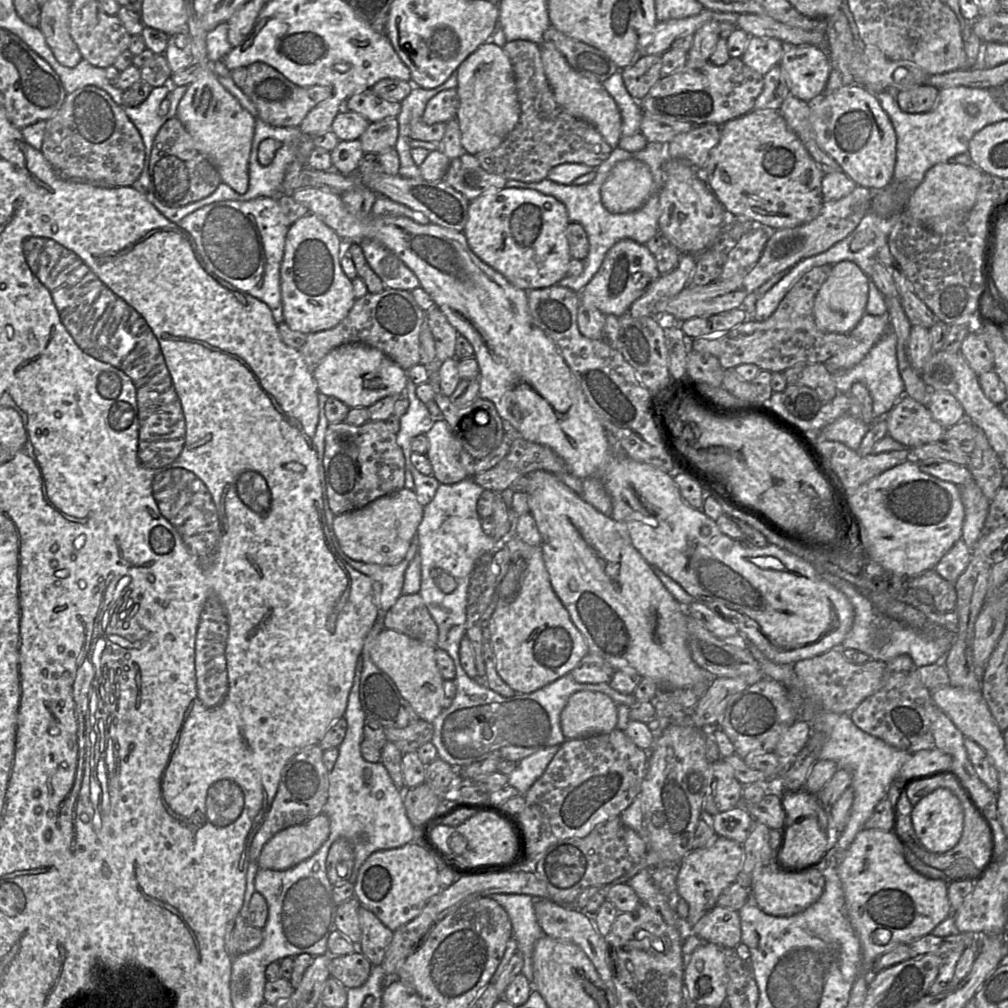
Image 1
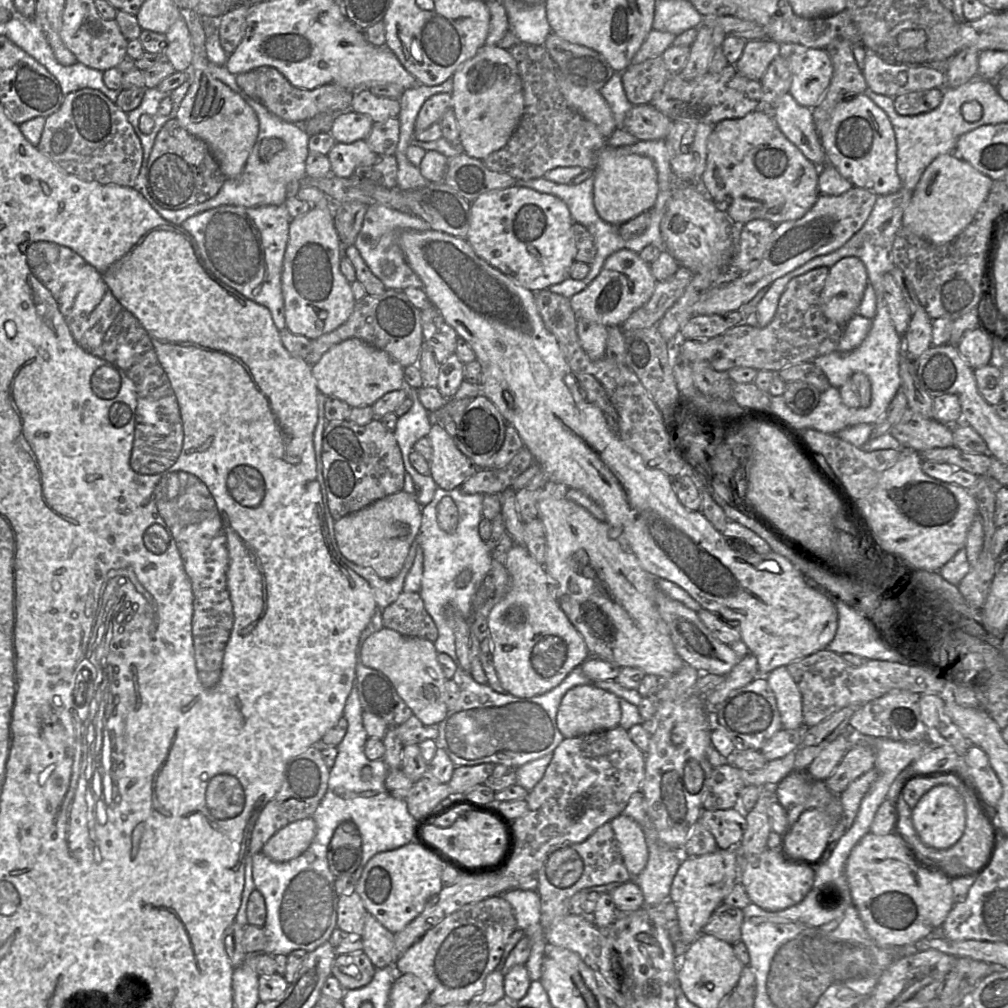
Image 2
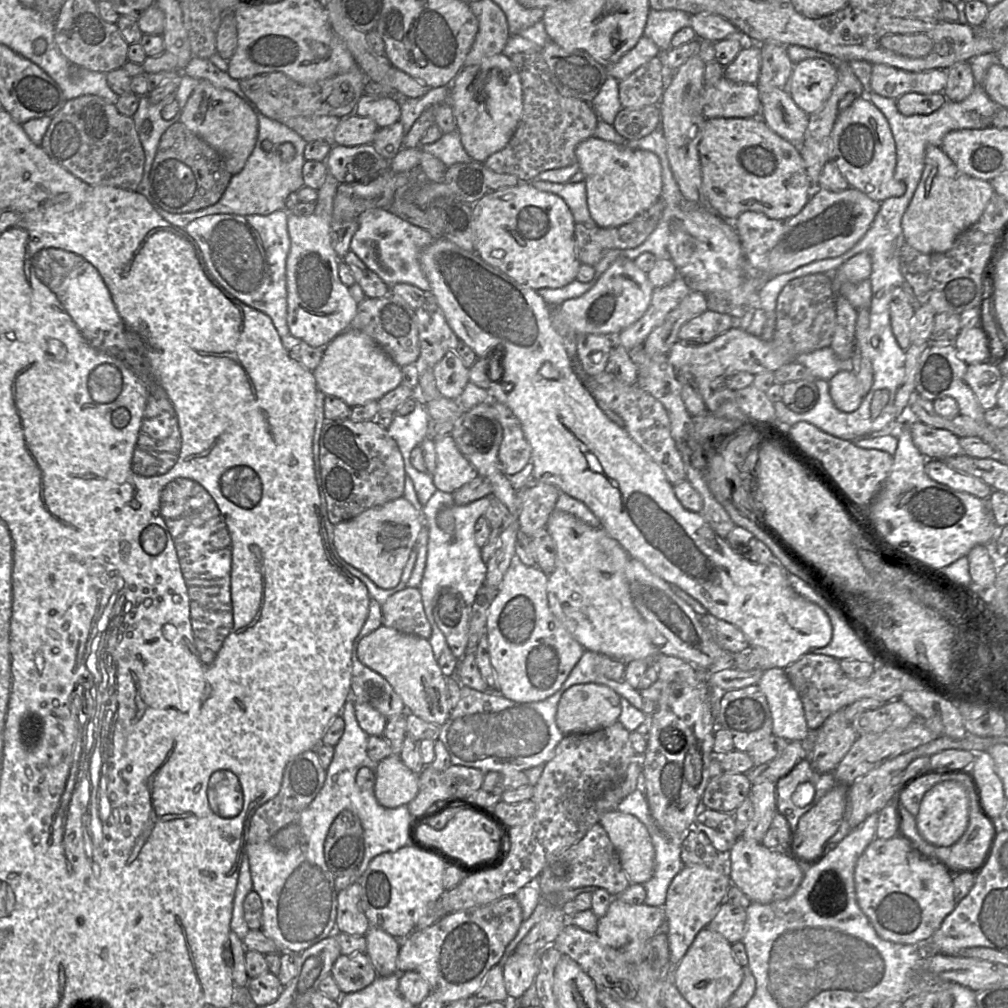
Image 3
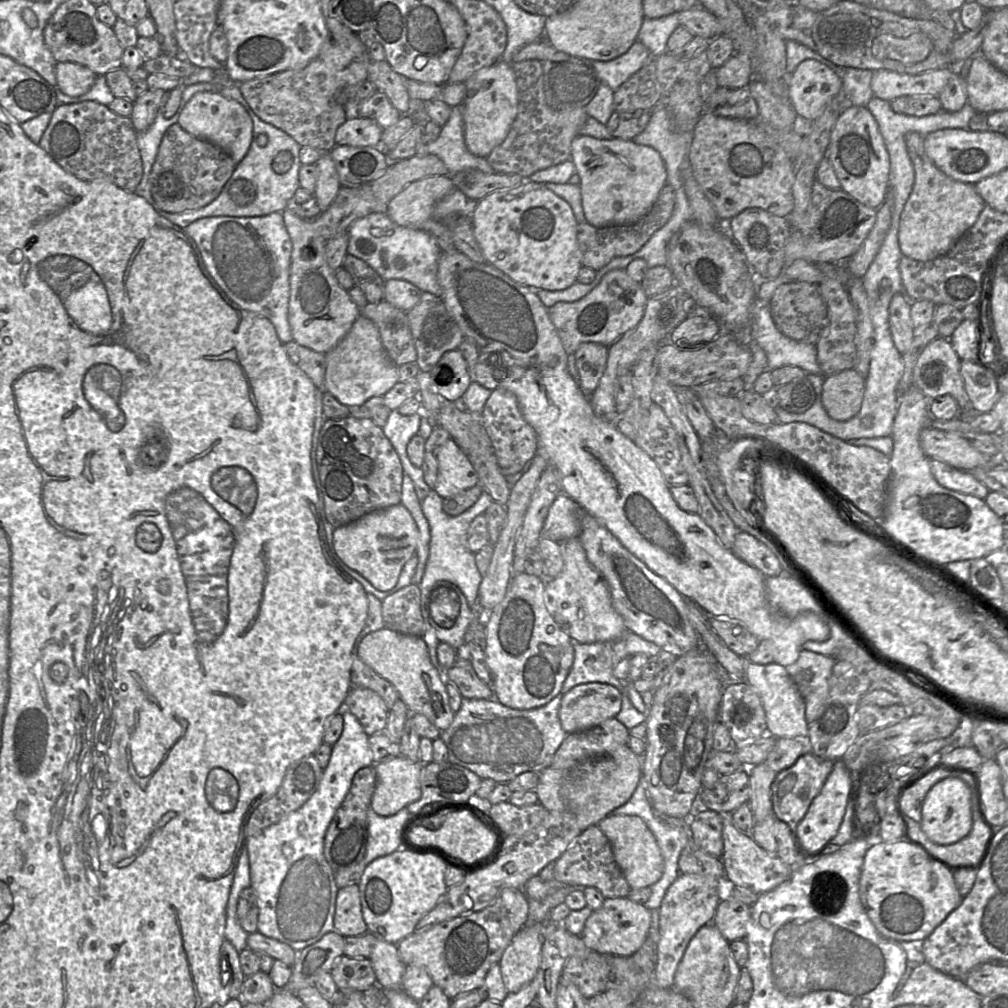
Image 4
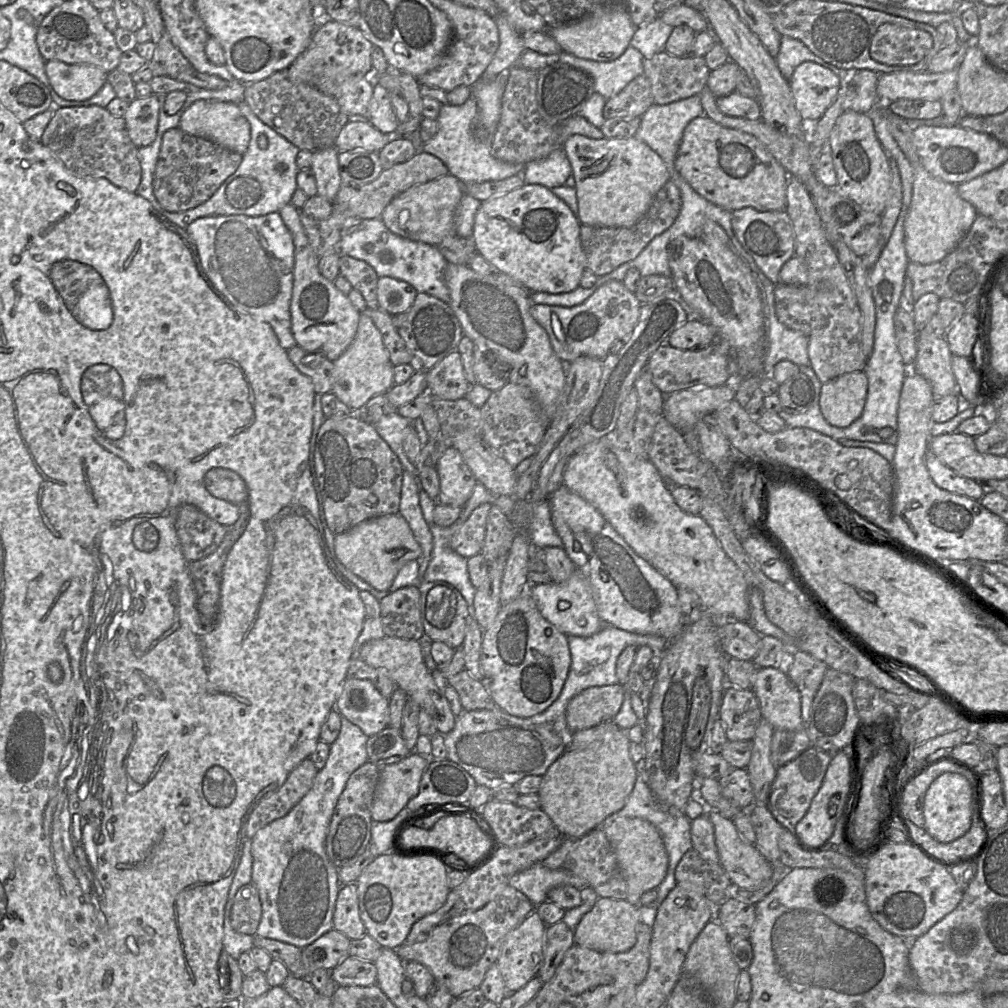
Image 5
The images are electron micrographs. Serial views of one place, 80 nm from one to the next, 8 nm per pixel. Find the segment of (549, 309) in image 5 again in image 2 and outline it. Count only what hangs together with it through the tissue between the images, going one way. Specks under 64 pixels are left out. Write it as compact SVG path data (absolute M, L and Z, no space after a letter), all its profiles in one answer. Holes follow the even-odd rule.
M621 249L607 258L599 275L580 293L570 298L571 306L578 318L584 318L606 327L621 326L631 314L642 307L653 295L656 280L653 277L650 264L644 262L639 254Z

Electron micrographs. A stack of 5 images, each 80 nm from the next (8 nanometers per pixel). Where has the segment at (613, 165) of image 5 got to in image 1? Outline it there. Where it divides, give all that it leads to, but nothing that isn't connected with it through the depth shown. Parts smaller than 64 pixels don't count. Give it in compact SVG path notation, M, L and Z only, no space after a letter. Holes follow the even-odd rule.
M636 159L617 163L601 187L601 201L612 214L640 209L653 193L649 167Z

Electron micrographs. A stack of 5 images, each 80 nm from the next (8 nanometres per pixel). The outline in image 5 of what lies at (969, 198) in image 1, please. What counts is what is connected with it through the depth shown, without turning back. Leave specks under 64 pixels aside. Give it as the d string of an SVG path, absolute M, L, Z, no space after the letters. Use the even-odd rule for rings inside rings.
M889 113L888 129L914 172L912 200L904 221L904 245L907 258L909 262L921 265L939 262L966 236L978 215L977 211L960 197L957 185L945 182L925 170L913 144L913 131L907 124L907 119Z

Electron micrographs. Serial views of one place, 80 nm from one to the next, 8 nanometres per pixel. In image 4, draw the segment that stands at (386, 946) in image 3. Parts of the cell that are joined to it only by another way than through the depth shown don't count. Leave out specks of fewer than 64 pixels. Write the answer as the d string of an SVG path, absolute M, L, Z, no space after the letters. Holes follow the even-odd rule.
M376 939L370 954L370 961L377 985L382 989L401 988L406 965L399 956L397 944Z

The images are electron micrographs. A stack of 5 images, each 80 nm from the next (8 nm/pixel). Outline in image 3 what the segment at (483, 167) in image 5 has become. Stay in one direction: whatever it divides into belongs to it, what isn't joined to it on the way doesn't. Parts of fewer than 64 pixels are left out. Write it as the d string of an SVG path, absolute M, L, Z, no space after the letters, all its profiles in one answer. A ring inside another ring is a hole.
M458 130L443 135L430 144L420 144L423 152L430 153L441 160L446 167L456 163L470 163L474 161L465 151Z

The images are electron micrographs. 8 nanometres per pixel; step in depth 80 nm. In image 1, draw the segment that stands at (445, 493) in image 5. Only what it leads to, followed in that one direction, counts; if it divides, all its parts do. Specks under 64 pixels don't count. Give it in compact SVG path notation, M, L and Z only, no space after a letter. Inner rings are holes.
M444 419L435 421L425 435L428 440L425 455L439 483L455 484L476 475L477 460L464 449Z

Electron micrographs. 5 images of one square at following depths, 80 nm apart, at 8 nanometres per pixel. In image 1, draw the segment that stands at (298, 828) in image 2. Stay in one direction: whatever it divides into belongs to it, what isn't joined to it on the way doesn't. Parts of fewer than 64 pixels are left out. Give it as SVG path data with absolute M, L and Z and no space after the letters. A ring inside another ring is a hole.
M320 813L303 824L276 833L264 845L256 862L263 869L290 869L314 855L327 840L329 833L329 818Z

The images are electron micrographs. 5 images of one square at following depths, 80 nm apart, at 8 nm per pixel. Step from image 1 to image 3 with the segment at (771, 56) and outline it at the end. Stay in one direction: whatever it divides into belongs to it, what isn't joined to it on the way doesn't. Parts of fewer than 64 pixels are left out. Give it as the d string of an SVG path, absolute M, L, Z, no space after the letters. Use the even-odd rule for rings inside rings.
M748 43L741 49L735 60L725 67L724 77L738 84L754 85L758 82L760 66L760 44Z

